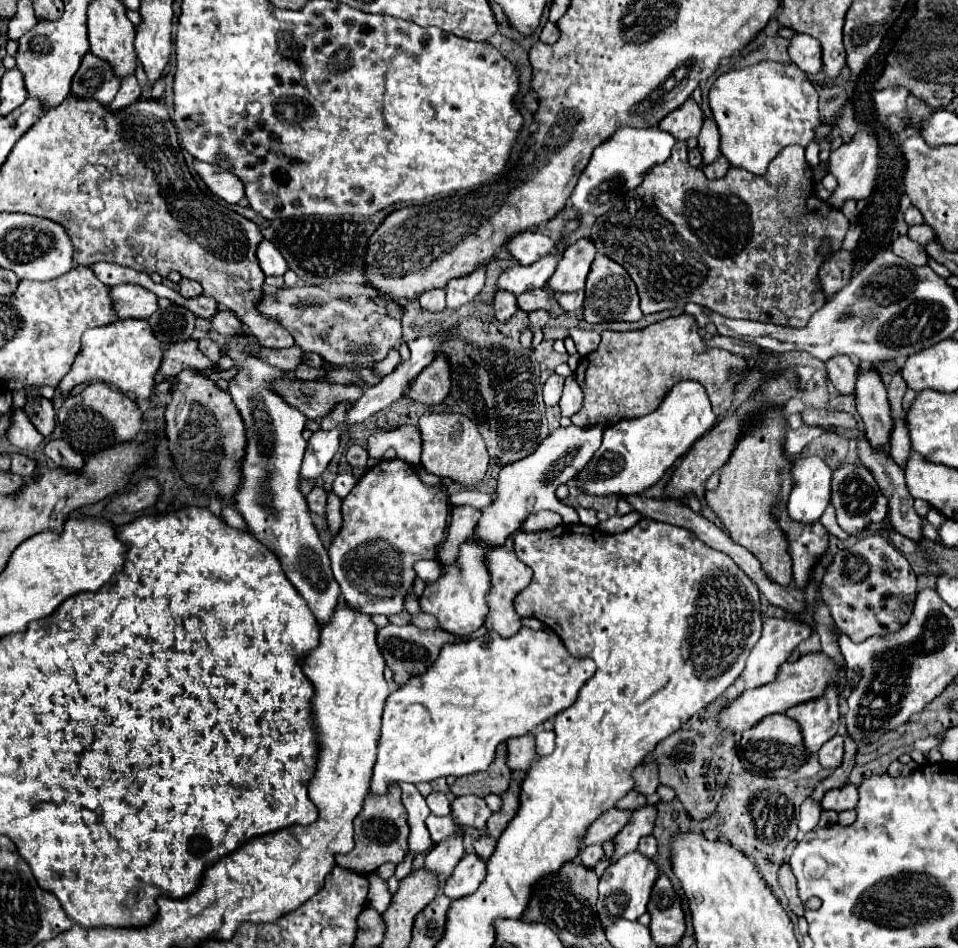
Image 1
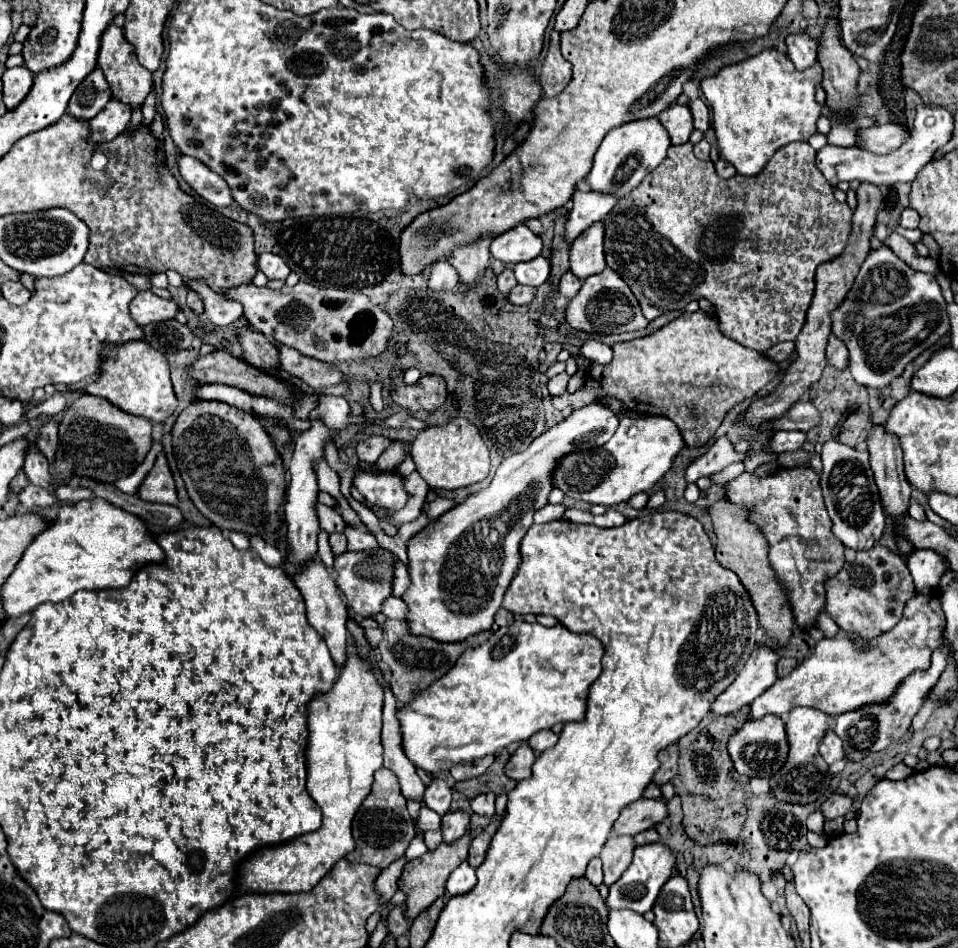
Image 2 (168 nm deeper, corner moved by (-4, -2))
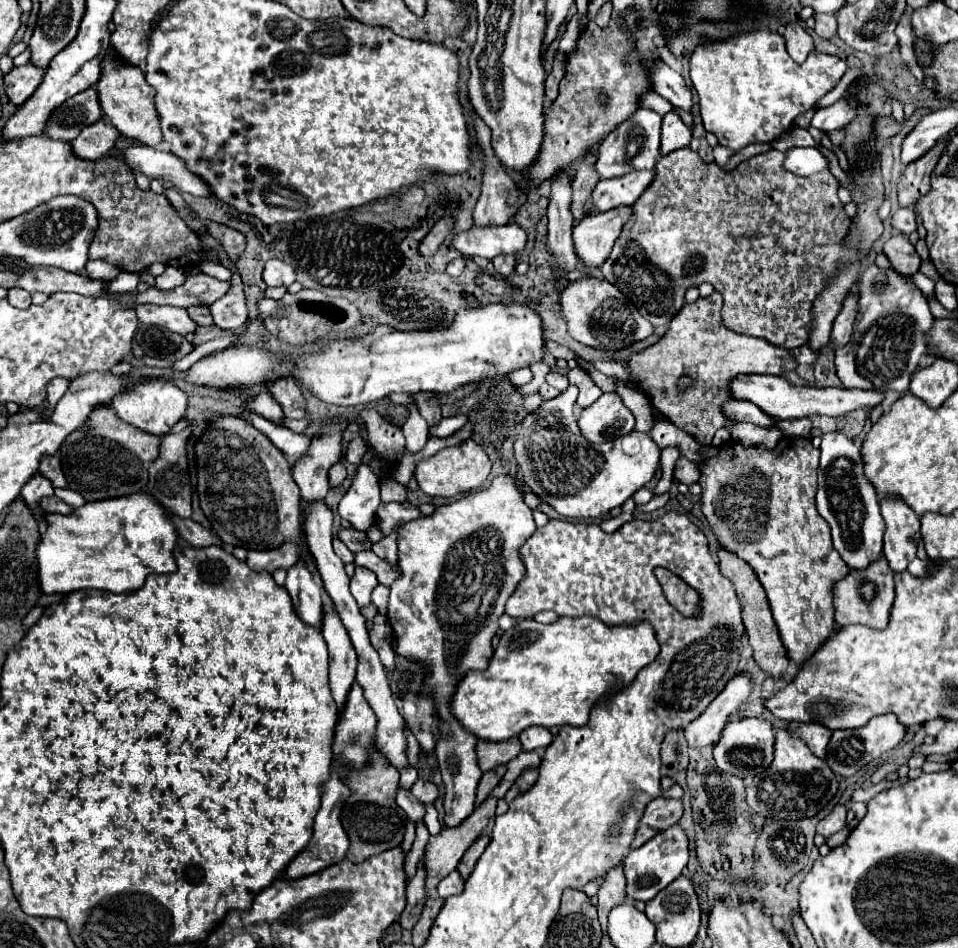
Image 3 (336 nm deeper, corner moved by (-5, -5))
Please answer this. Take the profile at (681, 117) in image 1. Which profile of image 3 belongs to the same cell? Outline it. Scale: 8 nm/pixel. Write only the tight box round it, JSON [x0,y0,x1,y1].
[660,113,692,155]

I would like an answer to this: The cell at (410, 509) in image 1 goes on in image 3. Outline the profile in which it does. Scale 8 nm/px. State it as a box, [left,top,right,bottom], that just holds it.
[350,567,378,607]

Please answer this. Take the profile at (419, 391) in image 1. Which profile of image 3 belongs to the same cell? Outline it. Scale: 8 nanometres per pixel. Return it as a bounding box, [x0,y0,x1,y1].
[414,393,442,427]

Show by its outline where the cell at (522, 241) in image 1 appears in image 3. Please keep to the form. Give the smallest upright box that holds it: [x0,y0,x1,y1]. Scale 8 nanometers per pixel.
[452,223,526,259]

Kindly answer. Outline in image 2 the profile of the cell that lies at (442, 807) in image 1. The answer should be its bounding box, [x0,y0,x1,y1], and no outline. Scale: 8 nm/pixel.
[423,780,451,816]

